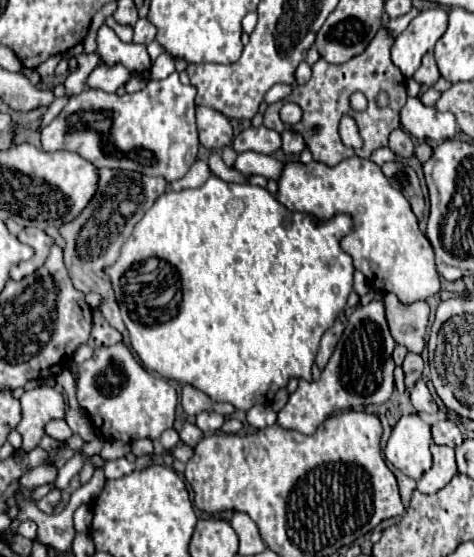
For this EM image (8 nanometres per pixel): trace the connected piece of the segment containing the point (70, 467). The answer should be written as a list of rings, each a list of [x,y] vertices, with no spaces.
[[[75,452],[74,456],[66,462],[66,464],[58,469],[57,477],[52,483],[53,487],[60,491],[65,489],[70,480],[80,472],[83,462],[79,460],[79,452]]]

